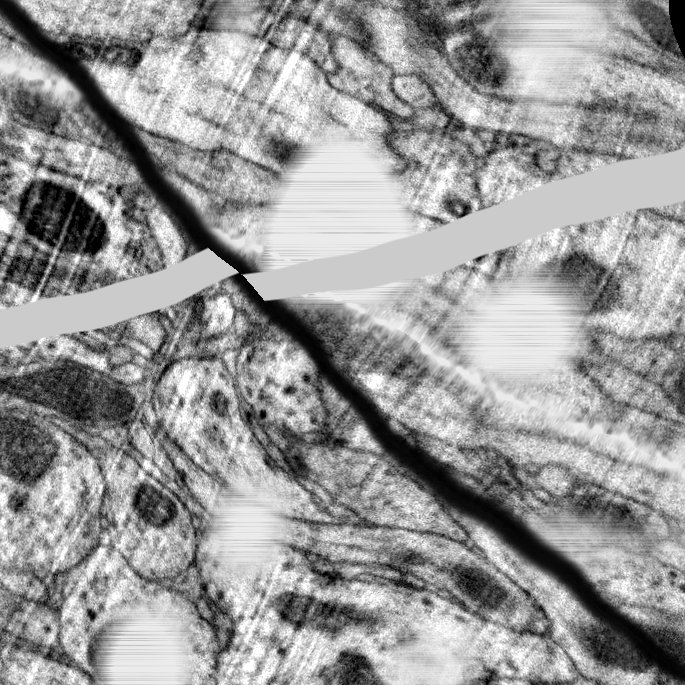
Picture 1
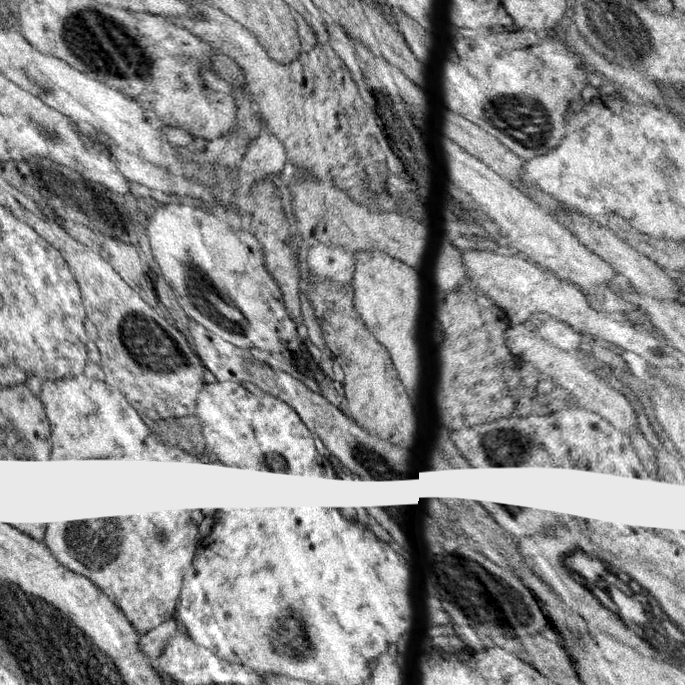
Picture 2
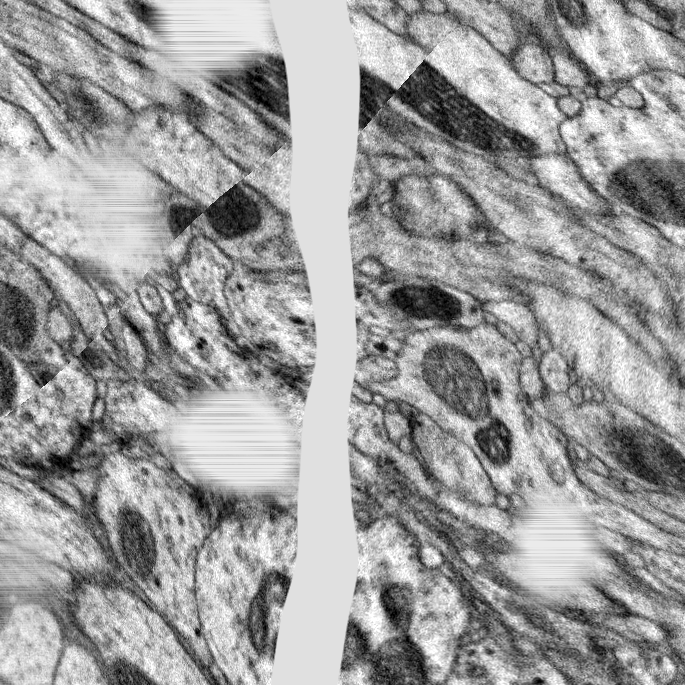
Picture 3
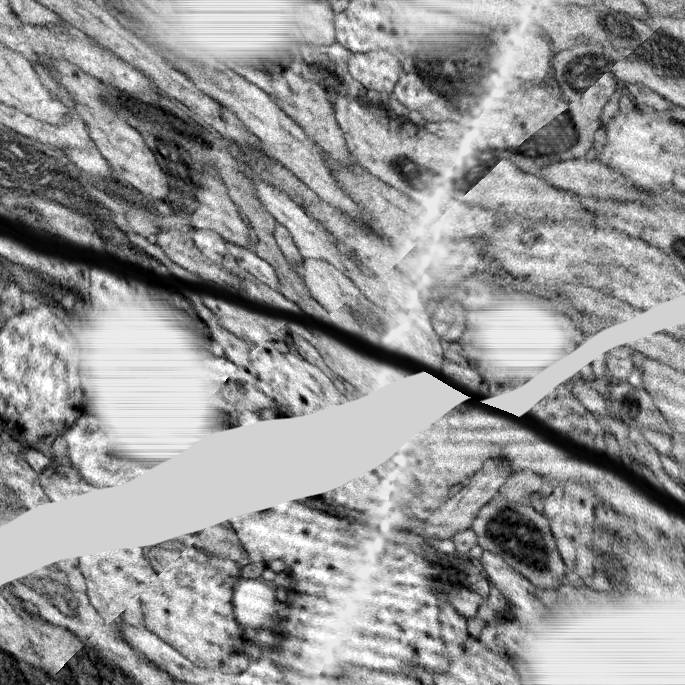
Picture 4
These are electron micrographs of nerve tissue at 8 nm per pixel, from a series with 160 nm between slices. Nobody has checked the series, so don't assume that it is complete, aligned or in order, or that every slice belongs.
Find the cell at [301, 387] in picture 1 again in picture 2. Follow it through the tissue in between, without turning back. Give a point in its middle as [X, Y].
[338, 263]

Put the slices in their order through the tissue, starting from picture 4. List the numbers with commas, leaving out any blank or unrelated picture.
4, 2, 1, 3

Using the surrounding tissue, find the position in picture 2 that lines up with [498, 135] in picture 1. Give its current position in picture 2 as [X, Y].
[597, 71]

